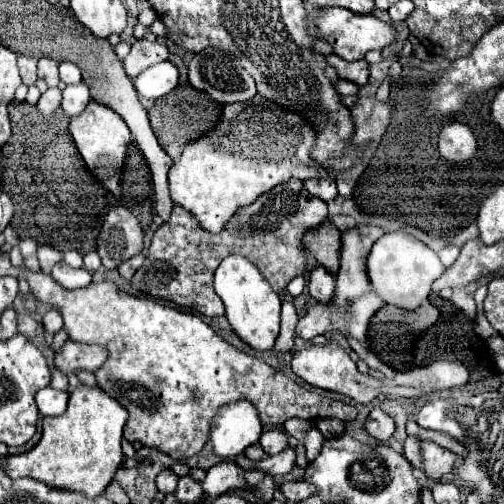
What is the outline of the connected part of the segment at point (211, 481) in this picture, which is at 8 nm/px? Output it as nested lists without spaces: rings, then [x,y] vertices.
[[[221,461],[207,471],[203,481],[203,495],[219,497],[229,489],[247,489],[243,469],[235,461]]]

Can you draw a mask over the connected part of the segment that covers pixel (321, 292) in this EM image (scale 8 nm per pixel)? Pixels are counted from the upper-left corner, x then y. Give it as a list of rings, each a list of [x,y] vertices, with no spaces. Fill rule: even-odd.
[[[317,265],[309,275],[309,295],[321,303],[331,301],[335,295],[335,277],[321,265]]]

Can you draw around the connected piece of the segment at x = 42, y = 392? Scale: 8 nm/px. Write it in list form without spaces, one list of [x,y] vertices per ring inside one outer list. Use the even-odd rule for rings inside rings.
[[[45,387],[45,389],[39,389],[37,395],[35,395],[35,401],[37,401],[37,407],[39,407],[39,413],[41,415],[61,415],[65,413],[67,404],[69,401],[70,392],[58,391],[53,387]]]

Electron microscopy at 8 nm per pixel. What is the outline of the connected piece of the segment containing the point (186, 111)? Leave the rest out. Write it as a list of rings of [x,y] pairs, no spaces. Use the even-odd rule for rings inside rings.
[[[177,85],[169,95],[155,101],[155,105],[149,109],[149,119],[151,119],[153,131],[159,139],[159,145],[175,161],[175,159],[179,159],[179,155],[187,143],[199,139],[199,135],[205,135],[207,131],[211,131],[211,127],[215,127],[215,123],[219,123],[221,111],[223,111],[221,103],[209,99],[207,93],[193,89],[191,85]]]

